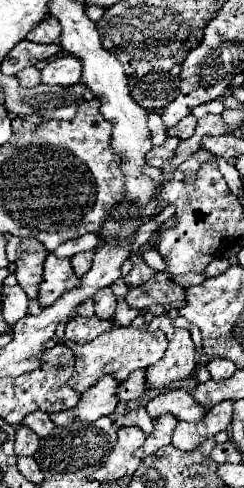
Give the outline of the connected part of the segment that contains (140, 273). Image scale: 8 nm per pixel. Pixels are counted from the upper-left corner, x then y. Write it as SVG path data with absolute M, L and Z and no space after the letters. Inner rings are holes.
M152 236L144 246L140 246L140 250L138 250L136 254L132 254L132 264L134 264L134 266L132 266L130 274L124 278L124 282L126 282L130 288L144 284L146 280L150 280L150 278L156 274L156 270L152 270L152 268L142 260L142 254L144 254L146 250L152 250L152 248L156 248L154 236Z

